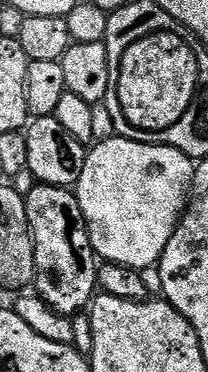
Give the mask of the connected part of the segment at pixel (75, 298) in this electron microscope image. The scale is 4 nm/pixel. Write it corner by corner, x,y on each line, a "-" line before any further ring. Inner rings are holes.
34,183
32,187
24,193
24,198
35,246
35,292
59,314
73,318
84,313
95,299
99,257
89,237
76,191
50,184

